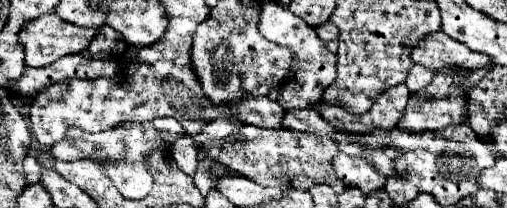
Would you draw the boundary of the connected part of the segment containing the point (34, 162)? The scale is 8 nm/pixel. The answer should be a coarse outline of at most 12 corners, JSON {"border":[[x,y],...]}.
{"border":[[35,155],[23,161],[29,183],[39,181],[43,161]]}

